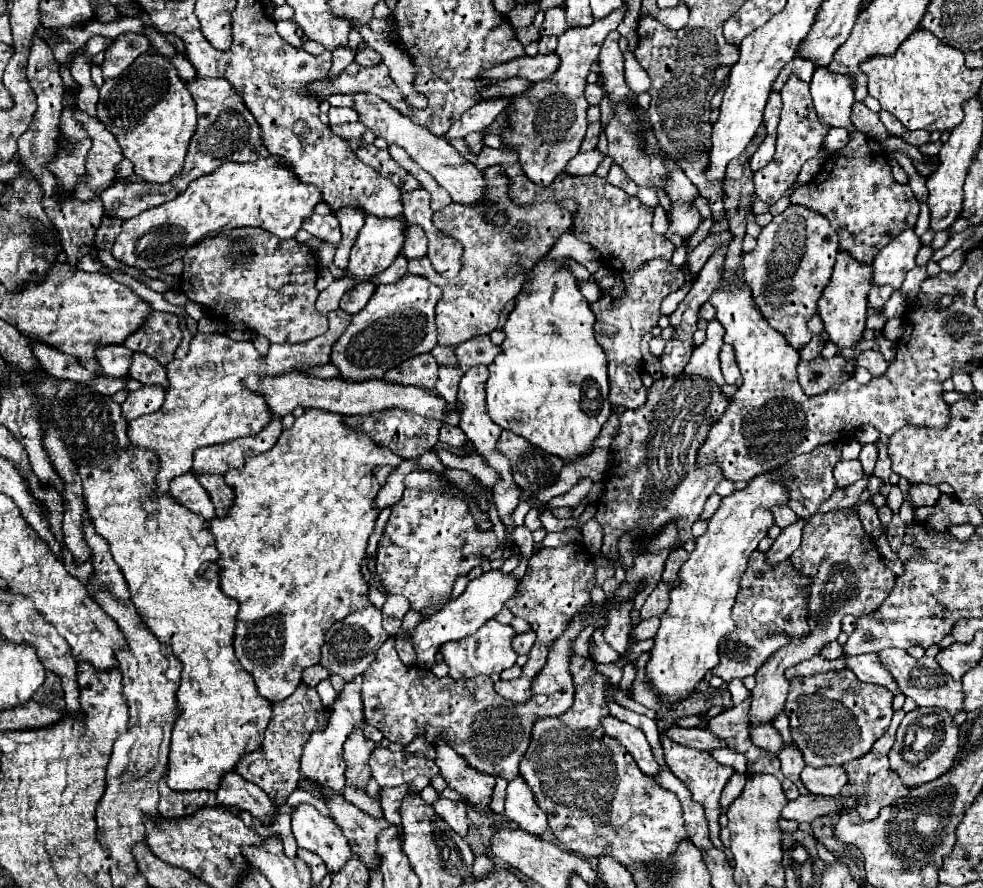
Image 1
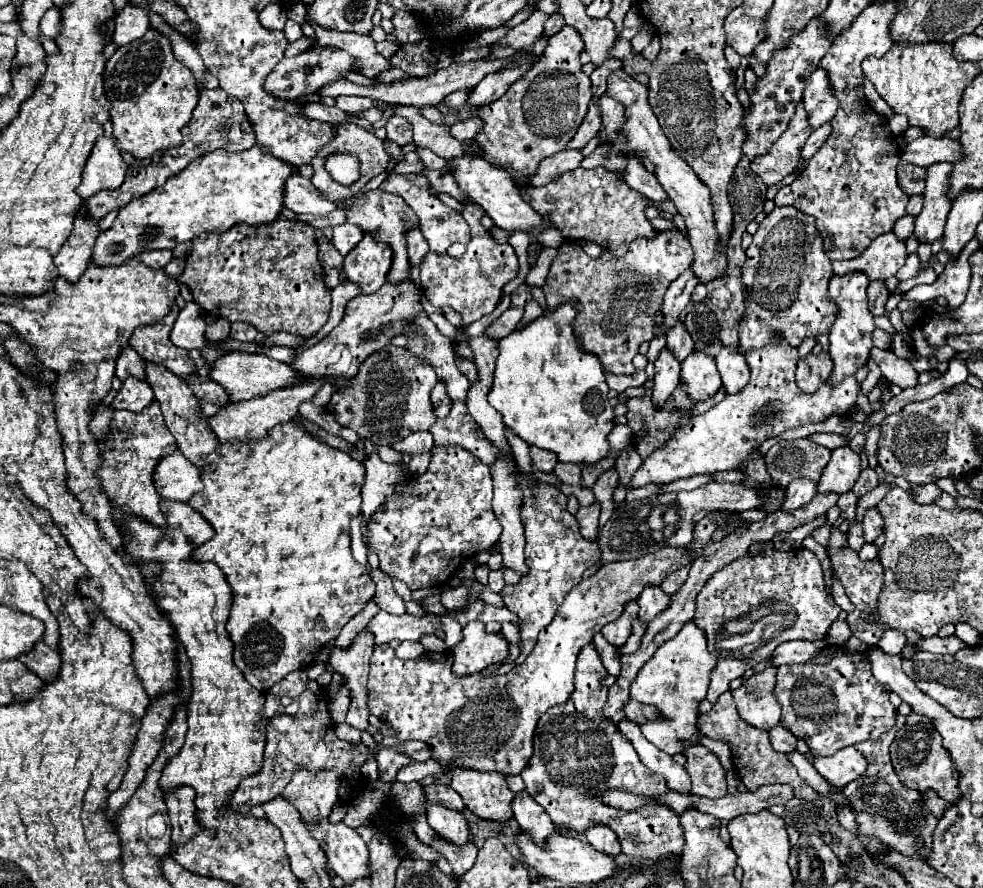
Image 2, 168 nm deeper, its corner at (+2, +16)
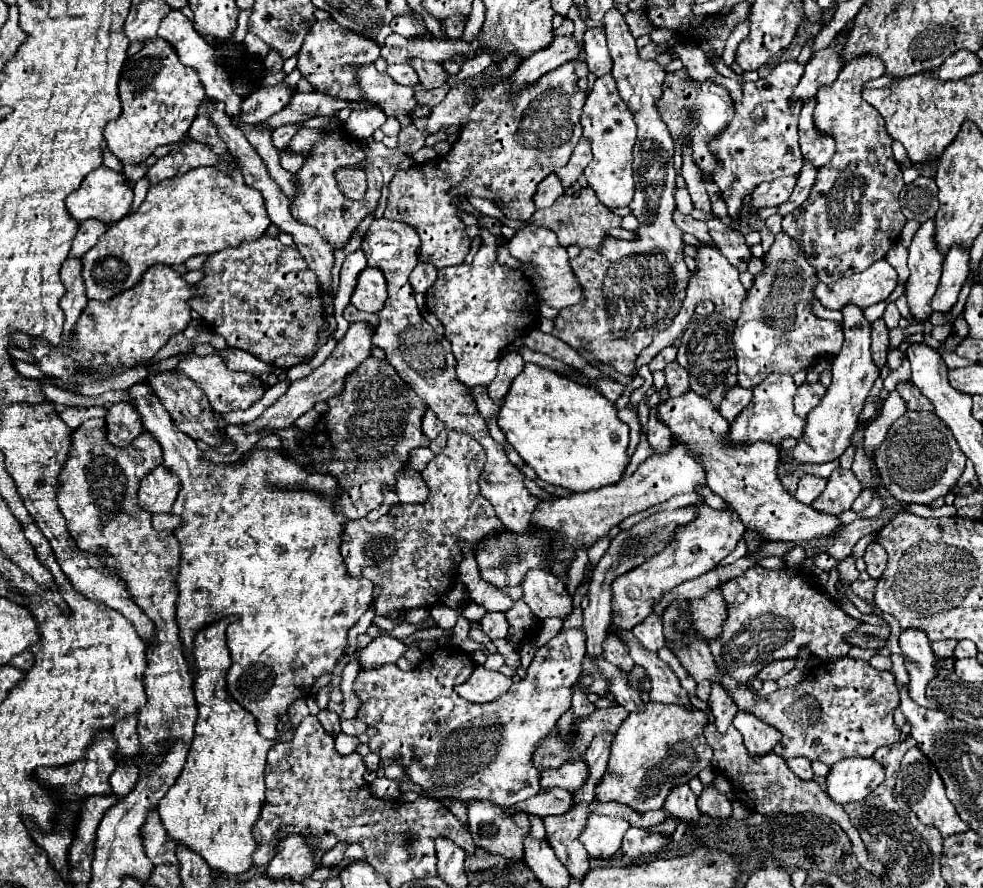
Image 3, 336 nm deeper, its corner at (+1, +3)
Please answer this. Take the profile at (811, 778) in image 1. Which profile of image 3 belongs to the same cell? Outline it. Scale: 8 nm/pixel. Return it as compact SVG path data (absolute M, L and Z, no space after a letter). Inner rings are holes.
M853 757L831 767L831 773L827 775L827 793L835 803L845 805L851 801L863 801L883 781L885 771L879 761L873 757Z

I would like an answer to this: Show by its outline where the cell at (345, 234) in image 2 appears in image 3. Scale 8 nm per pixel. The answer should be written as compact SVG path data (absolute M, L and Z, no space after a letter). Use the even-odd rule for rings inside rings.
M361 251L349 253L343 267L341 267L341 281L339 281L339 289L335 295L334 317L338 323L334 337L339 342L346 334L349 328L349 322L343 317L343 309L349 305L349 299L355 291L357 285L357 277L361 275L361 271L367 267L367 259Z

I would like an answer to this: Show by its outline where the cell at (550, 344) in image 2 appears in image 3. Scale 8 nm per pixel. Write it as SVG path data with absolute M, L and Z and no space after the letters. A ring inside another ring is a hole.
M527 363L523 373L519 373L505 397L505 405L499 411L499 427L507 441L515 447L521 459L537 473L545 483L559 485L567 491L591 491L605 485L613 485L621 479L629 465L627 445L629 427L617 417L615 405L591 387L583 387L569 377L557 375L551 369Z

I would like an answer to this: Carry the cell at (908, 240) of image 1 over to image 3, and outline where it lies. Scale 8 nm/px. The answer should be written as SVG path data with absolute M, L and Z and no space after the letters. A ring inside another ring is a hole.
M877 261L869 269L855 273L853 277L843 277L831 285L815 285L815 297L827 309L843 309L847 305L857 305L859 309L885 301L897 287L897 273L885 261Z

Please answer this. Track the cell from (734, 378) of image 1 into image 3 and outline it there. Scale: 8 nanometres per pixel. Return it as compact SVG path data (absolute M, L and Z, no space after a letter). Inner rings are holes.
M739 385L737 387L733 387L733 389L729 389L727 393L725 393L725 397L723 397L723 401L721 401L721 415L729 421L729 423L733 423L735 419L737 419L737 415L751 403L751 399L753 399L753 391L751 389L741 389Z

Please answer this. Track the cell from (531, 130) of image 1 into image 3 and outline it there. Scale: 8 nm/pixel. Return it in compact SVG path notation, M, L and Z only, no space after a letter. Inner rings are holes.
M575 63L549 71L545 73L545 77L539 77L539 81L523 85L519 91L515 91L515 97L511 91L509 77L493 79L489 87L483 87L483 89L479 87L477 91L473 91L475 103L471 107L469 119L461 127L461 135L453 143L449 153L445 157L437 157L435 161L413 165L407 171L401 169L395 173L395 177L389 183L385 217L407 223L419 233L421 263L431 263L437 269L463 263L465 255L471 249L471 239L467 237L465 223L461 219L461 213L465 213L463 203L467 203L469 197L491 199L493 203L497 203L497 207L505 213L507 219L519 219L519 221L531 219L531 215L535 213L533 191L549 173L567 165L571 151L575 149L583 133L579 119L581 119L581 109L585 105L587 93L577 87L577 75L573 69L575 69Z

